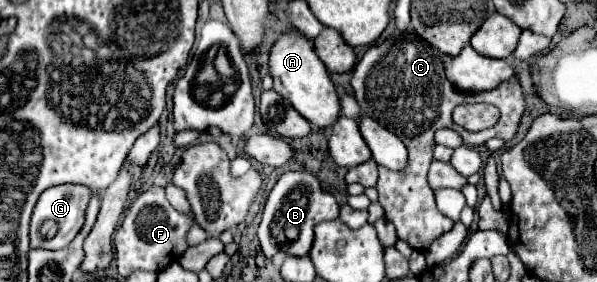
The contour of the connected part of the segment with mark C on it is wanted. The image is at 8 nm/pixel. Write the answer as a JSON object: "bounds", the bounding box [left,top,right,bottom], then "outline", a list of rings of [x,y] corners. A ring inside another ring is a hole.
{"bounds":[351,34,525,252],"outline":[[[401,34],[389,36],[385,44],[371,46],[365,52],[361,62],[353,70],[351,86],[355,100],[361,106],[361,112],[381,122],[381,126],[397,134],[401,142],[407,146],[409,160],[403,170],[393,172],[387,168],[379,168],[379,204],[385,210],[385,218],[395,224],[399,240],[405,240],[413,250],[425,252],[433,240],[437,240],[453,228],[453,222],[437,210],[435,194],[427,184],[427,170],[431,164],[435,130],[451,128],[460,134],[465,144],[472,146],[483,145],[485,140],[495,137],[503,139],[505,143],[510,142],[516,135],[519,120],[525,110],[519,80],[511,76],[493,90],[471,94],[461,92],[447,80],[439,50],[435,50],[429,42],[423,42],[417,34]],[[467,102],[487,102],[501,110],[501,118],[493,126],[493,130],[469,132],[453,122],[451,114],[455,106]]]}

